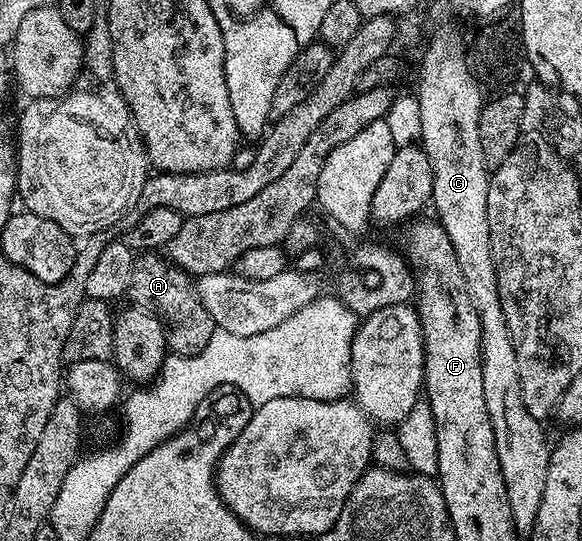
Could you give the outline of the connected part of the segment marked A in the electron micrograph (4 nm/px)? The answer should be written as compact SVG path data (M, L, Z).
M144 252L137 257L130 272L127 301L133 307L150 312L164 326L168 350L182 356L194 356L206 348L210 336L218 329L215 320L206 312L196 291L193 275L187 274L160 252Z

